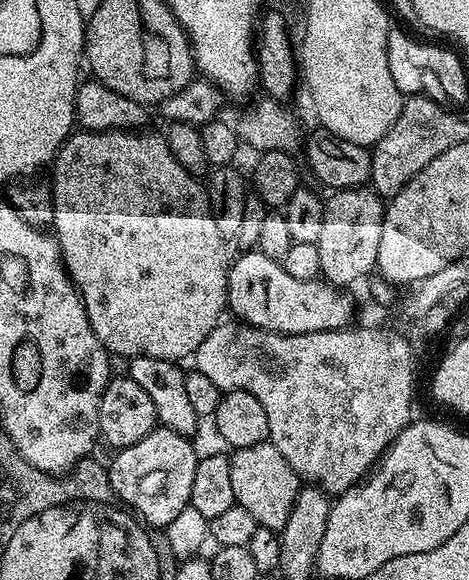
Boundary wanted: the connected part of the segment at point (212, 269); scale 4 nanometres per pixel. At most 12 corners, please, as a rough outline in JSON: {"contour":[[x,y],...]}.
{"contour":[[76,131],[52,224],[94,335],[177,363],[229,242],[167,136]]}

